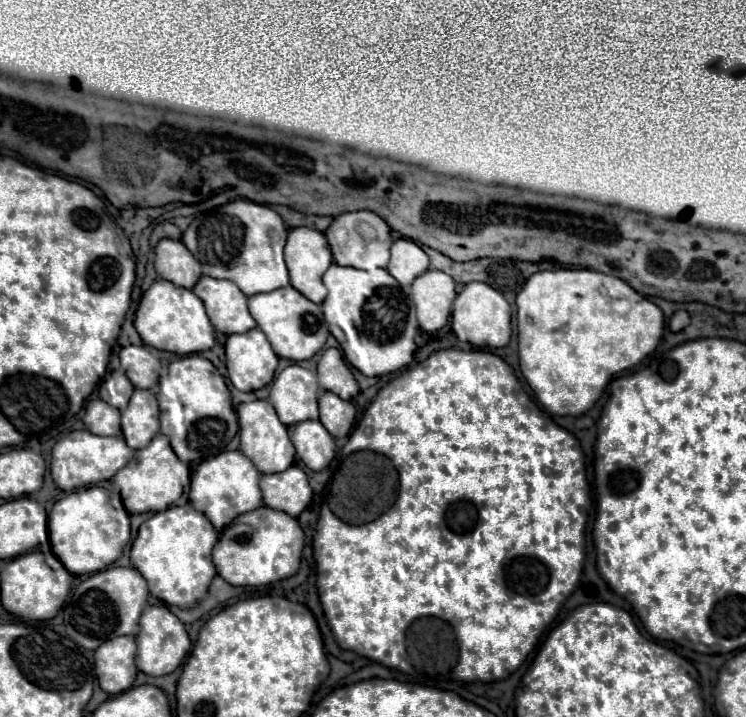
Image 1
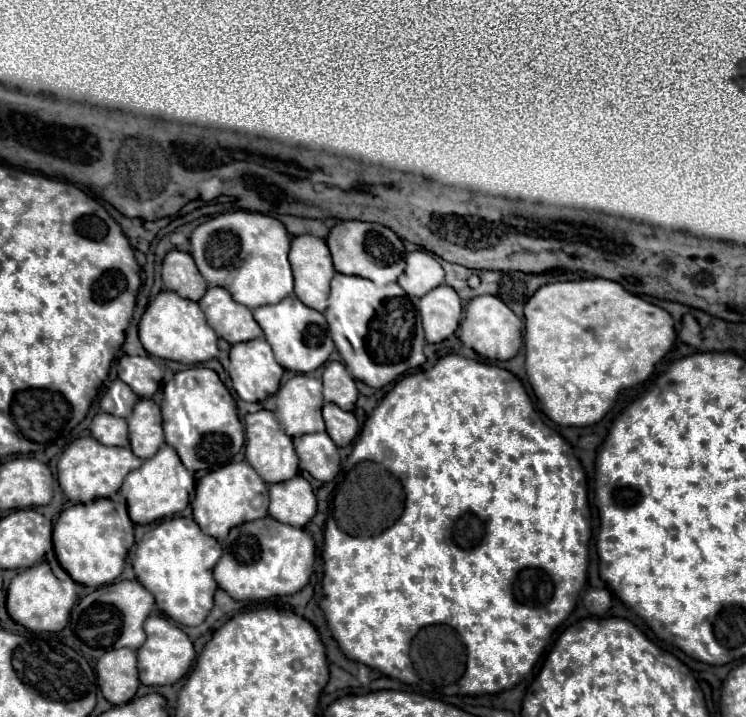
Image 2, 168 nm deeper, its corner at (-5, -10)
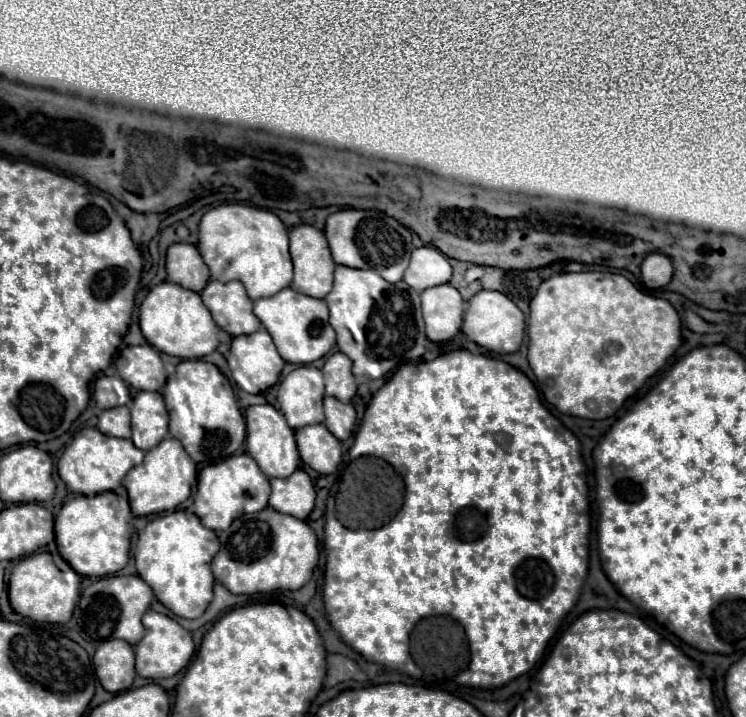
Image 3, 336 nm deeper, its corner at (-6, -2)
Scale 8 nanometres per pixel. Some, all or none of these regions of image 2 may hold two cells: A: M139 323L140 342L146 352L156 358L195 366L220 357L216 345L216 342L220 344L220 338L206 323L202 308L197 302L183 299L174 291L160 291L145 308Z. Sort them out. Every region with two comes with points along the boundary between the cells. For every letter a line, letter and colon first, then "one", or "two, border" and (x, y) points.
A: one

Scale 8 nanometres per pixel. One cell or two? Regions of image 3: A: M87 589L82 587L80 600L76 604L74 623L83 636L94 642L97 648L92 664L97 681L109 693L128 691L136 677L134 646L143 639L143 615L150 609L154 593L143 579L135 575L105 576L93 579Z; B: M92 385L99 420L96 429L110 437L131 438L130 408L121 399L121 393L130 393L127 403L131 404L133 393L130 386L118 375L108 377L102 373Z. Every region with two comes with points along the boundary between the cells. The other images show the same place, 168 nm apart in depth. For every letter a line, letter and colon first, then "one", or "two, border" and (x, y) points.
A: two, border (97, 645), (108, 638), (121, 638), (134, 645)
B: two, border (124, 404), (110, 408), (97, 411)

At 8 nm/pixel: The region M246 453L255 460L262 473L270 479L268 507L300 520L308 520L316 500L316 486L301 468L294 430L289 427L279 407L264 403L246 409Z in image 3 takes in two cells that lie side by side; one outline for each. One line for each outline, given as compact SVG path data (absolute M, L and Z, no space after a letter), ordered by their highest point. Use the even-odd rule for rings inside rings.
M267 402L250 406L244 416L247 422L246 453L255 460L267 478L285 478L301 467L294 430L289 427L277 405Z
M300 467L292 475L270 480L268 507L300 520L308 520L316 500L316 486Z

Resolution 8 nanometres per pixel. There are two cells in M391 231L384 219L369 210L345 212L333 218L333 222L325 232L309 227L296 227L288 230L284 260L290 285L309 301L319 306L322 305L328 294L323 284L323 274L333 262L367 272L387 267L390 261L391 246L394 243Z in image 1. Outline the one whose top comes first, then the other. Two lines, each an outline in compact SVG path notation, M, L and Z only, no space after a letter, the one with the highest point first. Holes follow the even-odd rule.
M360 210L351 213L345 212L333 218L333 222L324 234L337 265L372 272L378 268L386 268L390 261L390 250L394 243L391 231L379 215L369 210Z
M296 227L288 230L284 260L288 269L290 285L297 289L301 295L307 297L309 301L313 301L319 306L322 305L328 294L323 284L323 274L334 262L333 252L331 252L324 232L309 227Z

